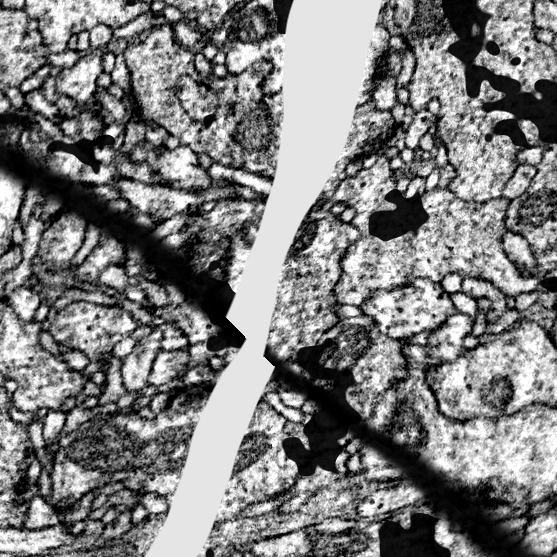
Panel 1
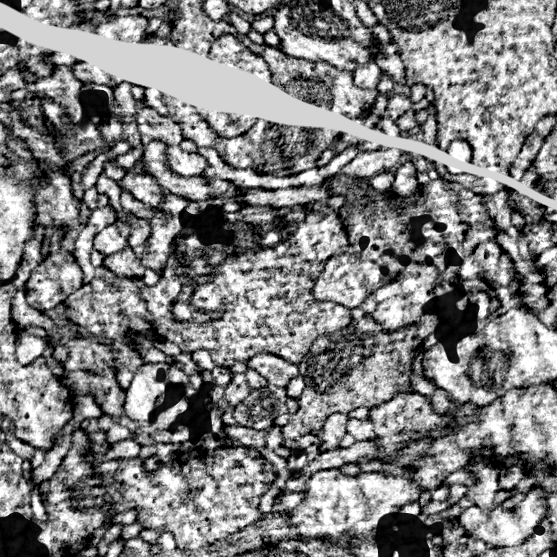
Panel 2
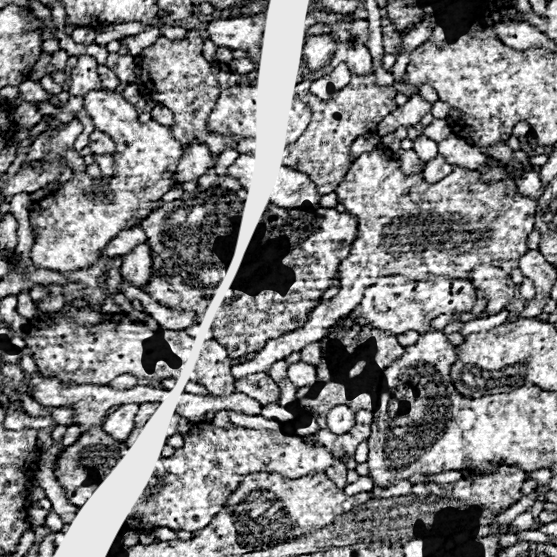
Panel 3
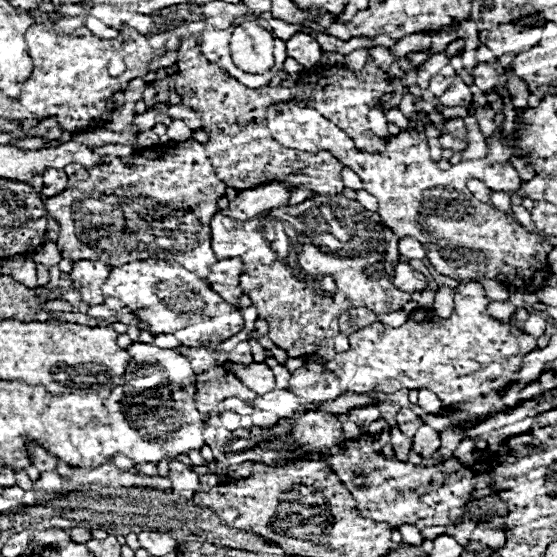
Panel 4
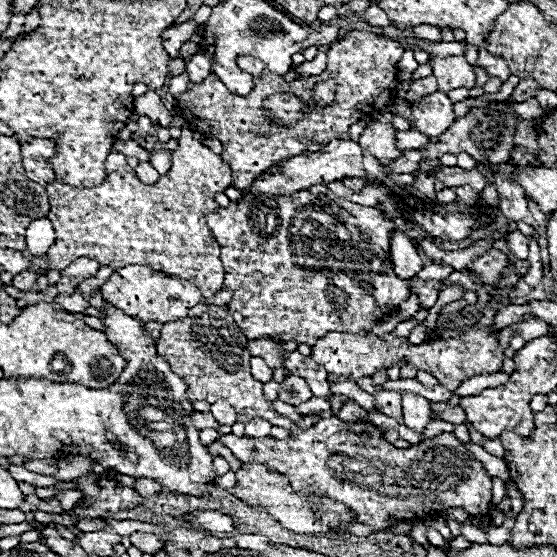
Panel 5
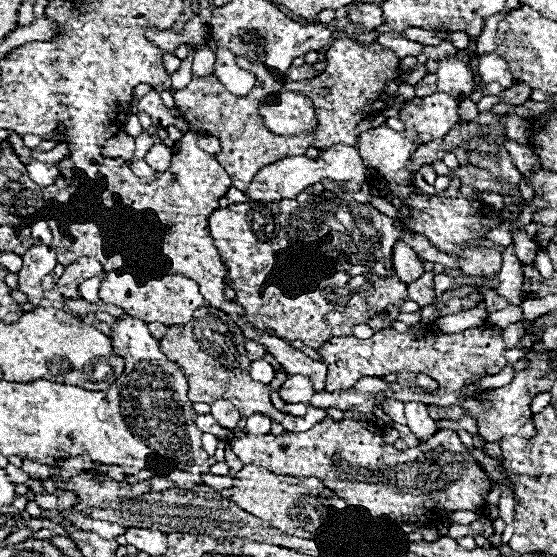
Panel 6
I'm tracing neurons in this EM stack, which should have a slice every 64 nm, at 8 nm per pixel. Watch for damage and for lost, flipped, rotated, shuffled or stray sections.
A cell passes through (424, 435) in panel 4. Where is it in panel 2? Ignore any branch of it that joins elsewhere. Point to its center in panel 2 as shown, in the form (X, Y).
(150, 381)

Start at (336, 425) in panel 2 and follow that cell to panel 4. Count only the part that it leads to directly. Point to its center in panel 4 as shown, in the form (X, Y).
(230, 420)

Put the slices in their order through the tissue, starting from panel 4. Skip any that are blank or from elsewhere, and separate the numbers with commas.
4, 3, 6, 5, 1, 2

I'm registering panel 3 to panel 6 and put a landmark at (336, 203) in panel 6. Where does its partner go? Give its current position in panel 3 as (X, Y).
(209, 199)

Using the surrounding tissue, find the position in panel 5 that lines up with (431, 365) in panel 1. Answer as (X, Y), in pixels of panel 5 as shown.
(126, 343)

